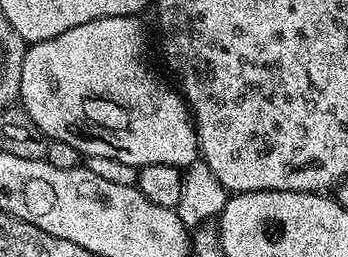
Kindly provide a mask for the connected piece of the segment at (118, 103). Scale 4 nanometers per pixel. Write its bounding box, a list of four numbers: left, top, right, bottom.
[19,16,200,168]

